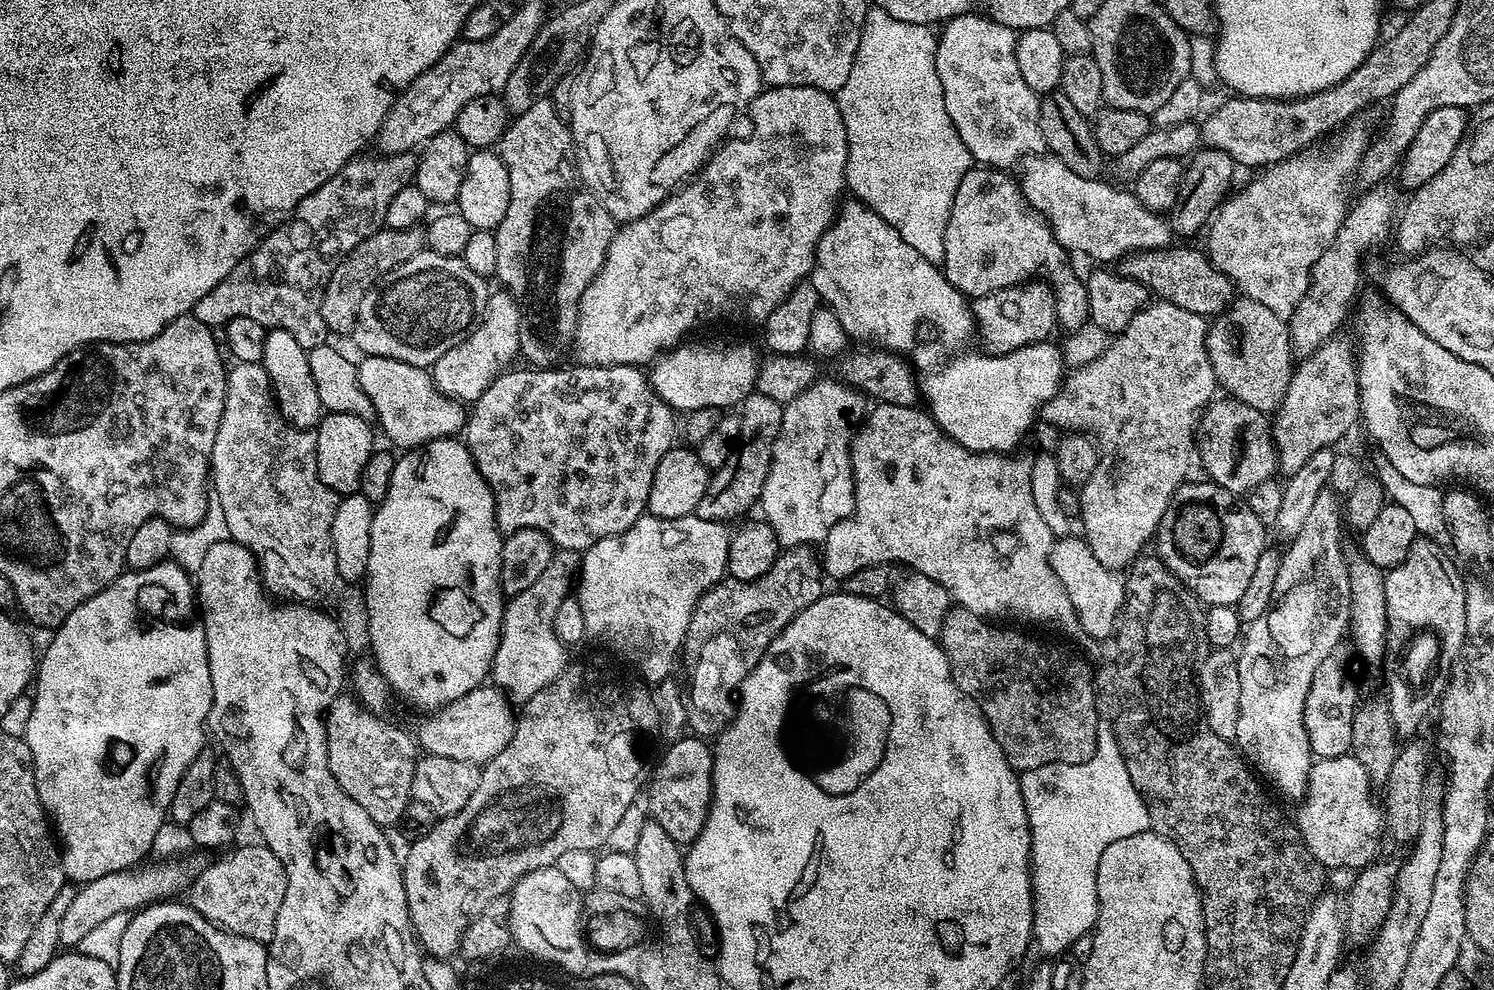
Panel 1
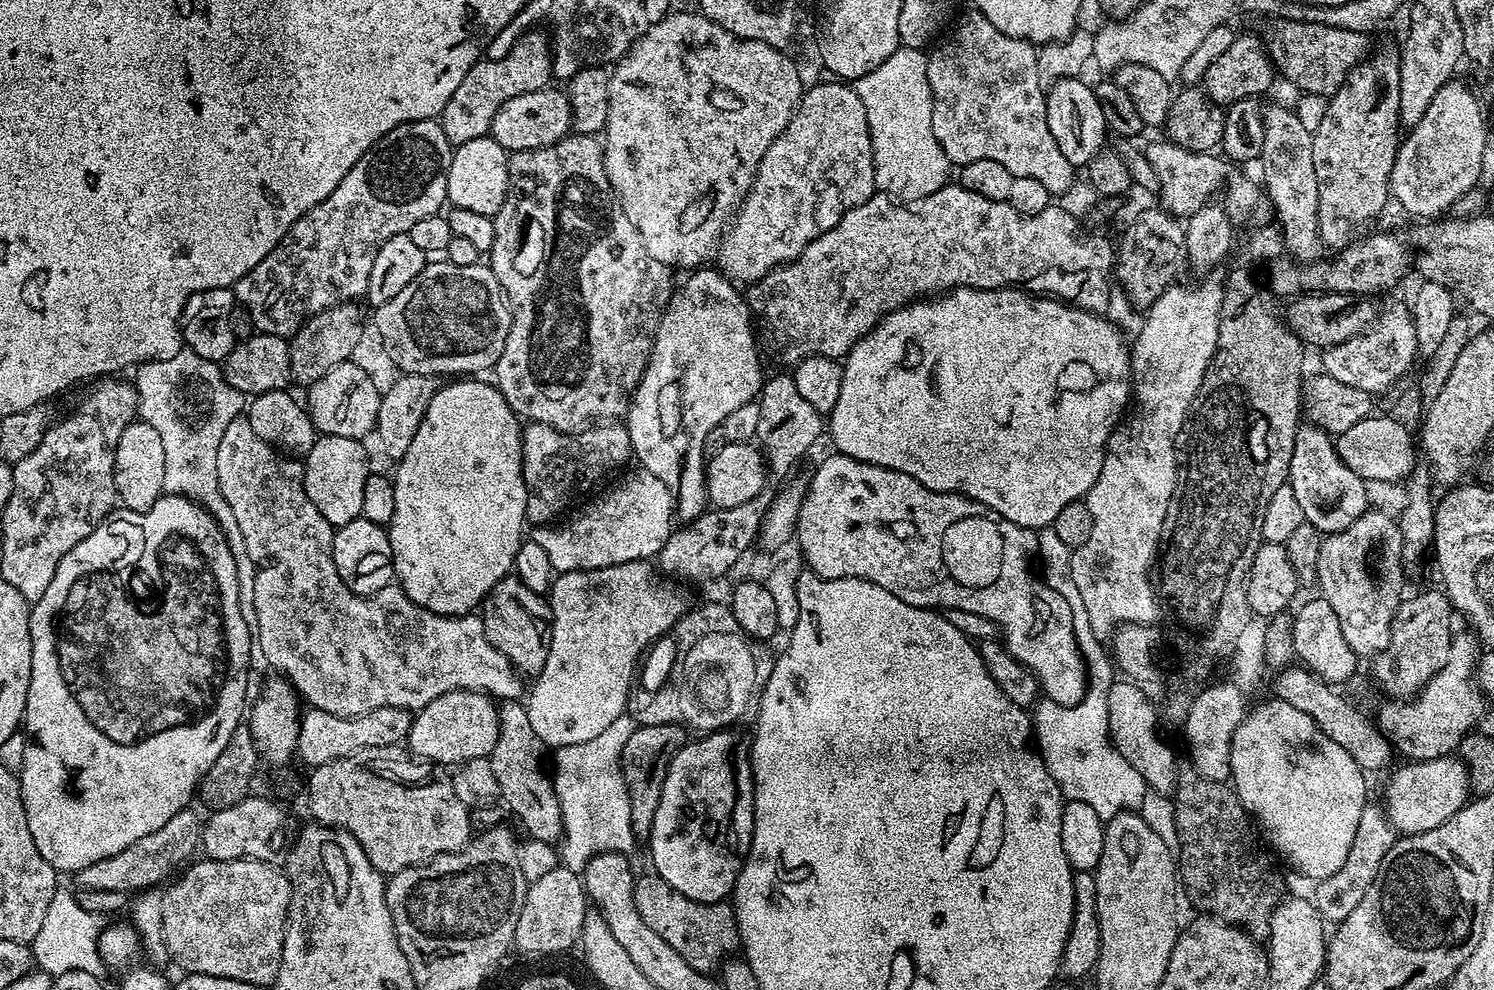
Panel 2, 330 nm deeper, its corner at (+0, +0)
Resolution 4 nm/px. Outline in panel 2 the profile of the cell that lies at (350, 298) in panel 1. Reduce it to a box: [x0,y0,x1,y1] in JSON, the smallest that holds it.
[288,303,364,386]

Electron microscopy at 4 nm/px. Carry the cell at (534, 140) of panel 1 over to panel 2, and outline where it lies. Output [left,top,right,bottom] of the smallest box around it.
[490,134,674,434]

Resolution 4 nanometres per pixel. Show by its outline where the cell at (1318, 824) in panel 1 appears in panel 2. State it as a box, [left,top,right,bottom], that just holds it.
[1382,755,1470,836]

